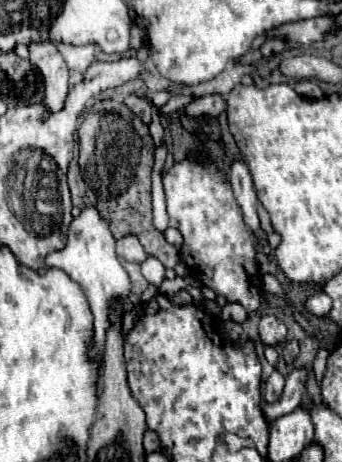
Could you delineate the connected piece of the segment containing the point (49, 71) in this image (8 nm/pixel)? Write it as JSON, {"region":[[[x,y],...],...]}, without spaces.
{"region":[[[31,42],[29,44],[31,64],[35,64],[45,78],[43,106],[47,112],[59,112],[65,106],[69,94],[67,88],[67,66],[53,42]]]}

